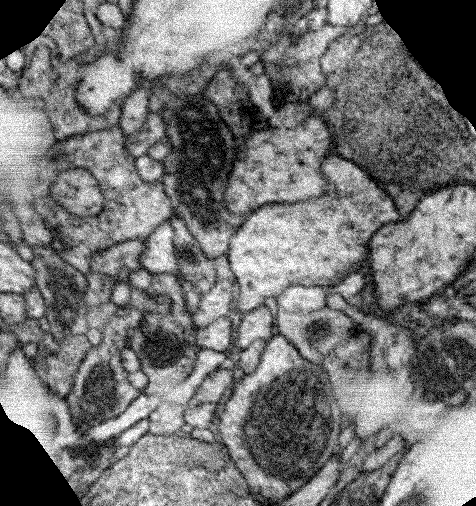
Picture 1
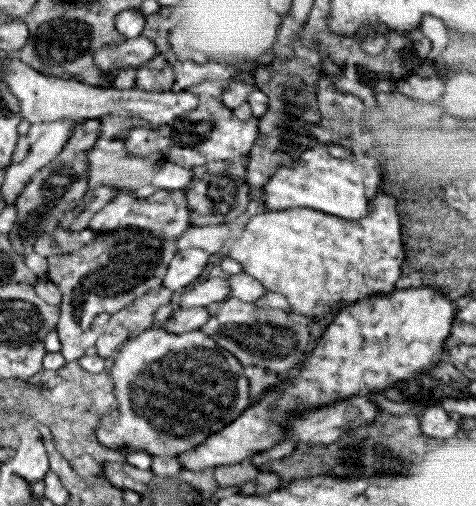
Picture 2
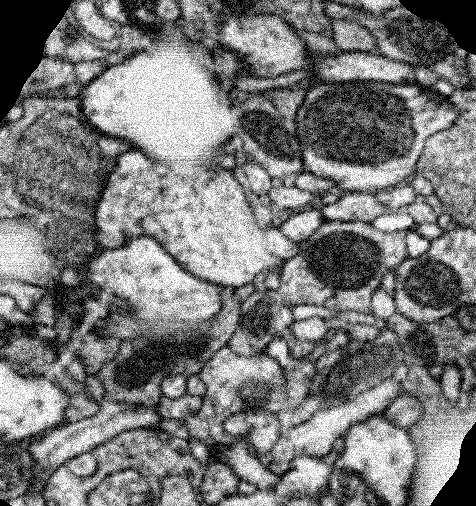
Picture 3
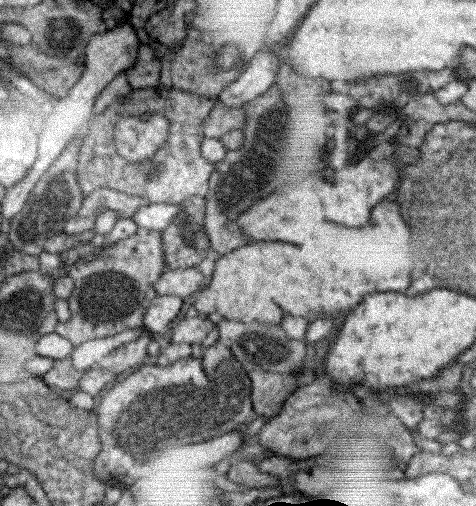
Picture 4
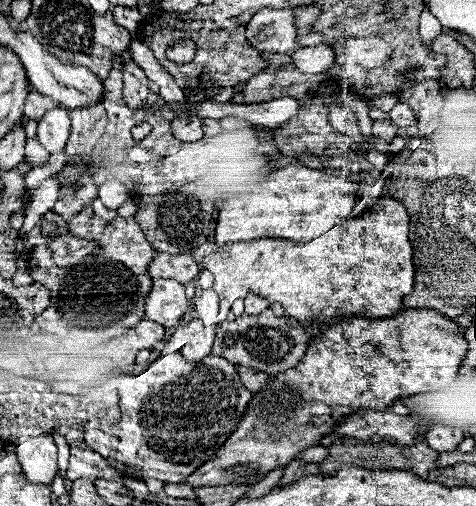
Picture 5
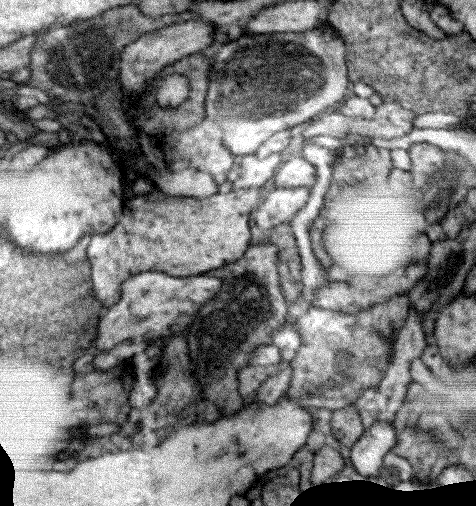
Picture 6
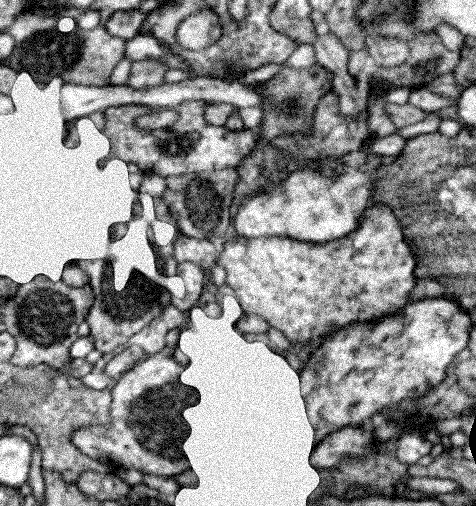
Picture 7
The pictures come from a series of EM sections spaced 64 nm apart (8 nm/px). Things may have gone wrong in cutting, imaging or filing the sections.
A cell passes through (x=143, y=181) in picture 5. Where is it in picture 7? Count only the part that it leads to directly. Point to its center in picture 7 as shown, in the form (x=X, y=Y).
(x=194, y=145)

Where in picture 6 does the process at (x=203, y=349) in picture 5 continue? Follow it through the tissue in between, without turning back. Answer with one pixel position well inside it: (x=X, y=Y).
(x=276, y=143)

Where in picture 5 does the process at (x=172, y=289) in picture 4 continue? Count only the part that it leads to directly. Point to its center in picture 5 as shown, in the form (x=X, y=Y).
(x=184, y=269)

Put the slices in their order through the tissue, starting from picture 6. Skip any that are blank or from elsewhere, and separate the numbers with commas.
6, 1, 4, 3, 2, 7, 5

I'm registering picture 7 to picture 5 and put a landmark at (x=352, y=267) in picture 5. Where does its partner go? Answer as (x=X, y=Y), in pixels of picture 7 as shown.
(x=346, y=279)

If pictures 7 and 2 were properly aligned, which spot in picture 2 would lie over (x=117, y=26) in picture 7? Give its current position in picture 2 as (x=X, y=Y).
(x=127, y=24)

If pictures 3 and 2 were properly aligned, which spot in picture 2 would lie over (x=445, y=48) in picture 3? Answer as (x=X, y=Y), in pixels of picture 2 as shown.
(x=156, y=498)

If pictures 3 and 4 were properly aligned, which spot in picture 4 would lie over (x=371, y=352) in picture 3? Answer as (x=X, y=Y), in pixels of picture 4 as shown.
(x=43, y=224)

